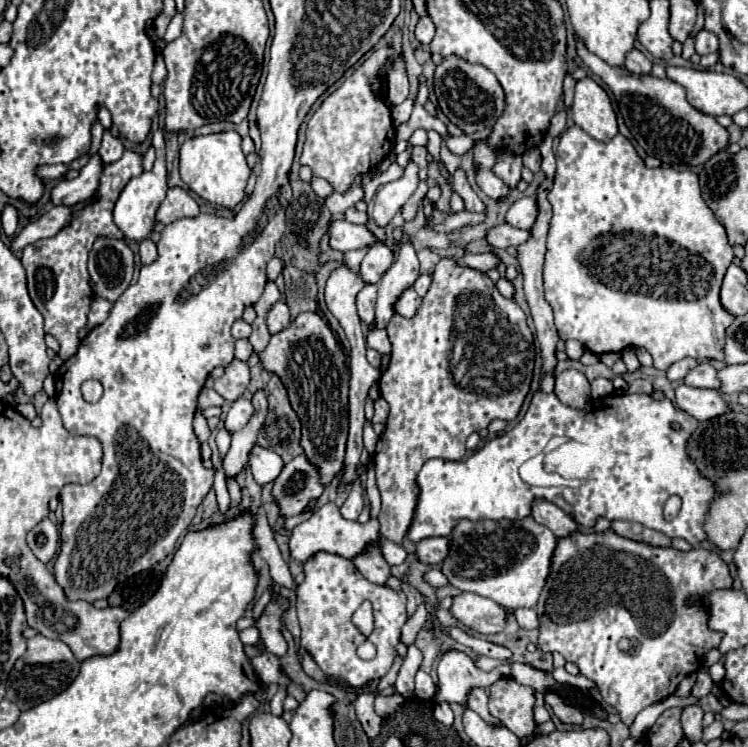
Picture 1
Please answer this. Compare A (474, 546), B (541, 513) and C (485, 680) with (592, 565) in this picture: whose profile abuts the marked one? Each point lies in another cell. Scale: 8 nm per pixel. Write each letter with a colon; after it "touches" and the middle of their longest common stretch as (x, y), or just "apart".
A: touches (547, 575)
B: touches (569, 533)
C: apart

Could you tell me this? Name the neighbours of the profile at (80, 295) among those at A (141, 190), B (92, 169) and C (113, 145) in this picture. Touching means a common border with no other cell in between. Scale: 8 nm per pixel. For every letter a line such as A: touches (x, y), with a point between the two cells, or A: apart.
A: touches (116, 202)
B: touches (98, 184)
C: touches (116, 160)

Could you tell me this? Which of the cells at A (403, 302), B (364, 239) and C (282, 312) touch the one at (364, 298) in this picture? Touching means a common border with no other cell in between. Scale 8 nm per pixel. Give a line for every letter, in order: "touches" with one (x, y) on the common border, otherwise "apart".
A: apart
B: apart
C: apart

